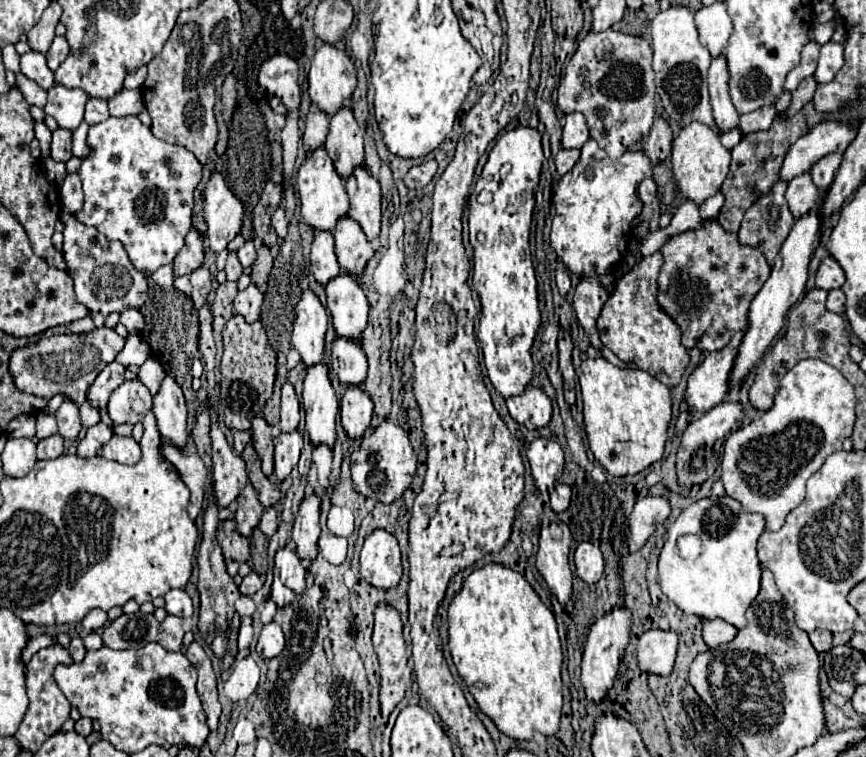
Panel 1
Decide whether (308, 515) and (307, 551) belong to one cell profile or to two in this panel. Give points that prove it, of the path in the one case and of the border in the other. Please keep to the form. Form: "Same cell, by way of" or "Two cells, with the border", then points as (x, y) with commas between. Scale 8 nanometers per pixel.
Same cell, by way of (309, 538)

